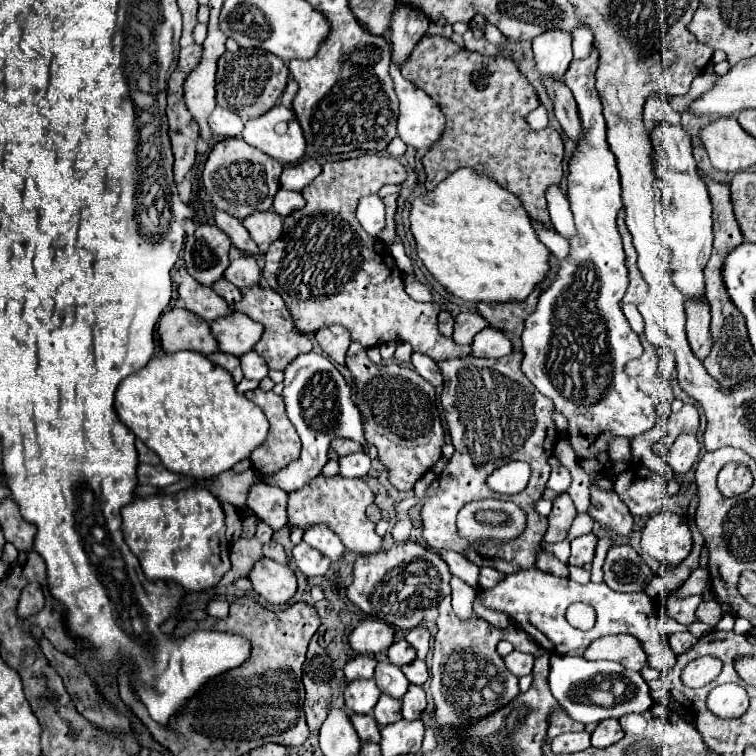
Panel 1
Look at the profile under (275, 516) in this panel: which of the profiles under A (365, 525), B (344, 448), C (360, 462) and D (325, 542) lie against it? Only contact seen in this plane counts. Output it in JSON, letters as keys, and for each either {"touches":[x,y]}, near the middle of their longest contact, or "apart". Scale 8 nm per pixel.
{"A":{"touches":[286,509]},"B":"apart","C":"apart","D":"apart"}

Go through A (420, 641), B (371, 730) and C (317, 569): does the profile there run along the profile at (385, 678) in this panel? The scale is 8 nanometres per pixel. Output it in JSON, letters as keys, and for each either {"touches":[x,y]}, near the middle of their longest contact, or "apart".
{"A":"apart","B":"apart","C":"apart"}

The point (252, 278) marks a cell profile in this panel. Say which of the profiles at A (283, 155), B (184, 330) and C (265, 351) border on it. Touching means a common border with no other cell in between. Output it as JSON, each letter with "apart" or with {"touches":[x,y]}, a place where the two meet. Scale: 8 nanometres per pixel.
{"A":"apart","B":"apart","C":{"touches":[251,285]}}

